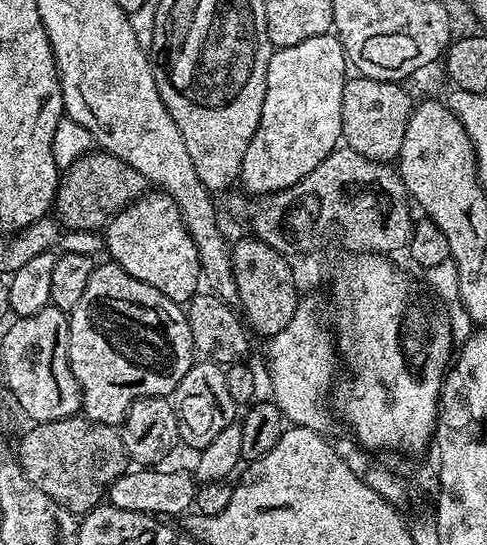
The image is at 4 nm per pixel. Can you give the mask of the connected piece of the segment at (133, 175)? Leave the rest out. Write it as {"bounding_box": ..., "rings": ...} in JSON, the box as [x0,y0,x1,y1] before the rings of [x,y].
{"bounding_box":[54,149,149,231],"rings":[[[96,149],[77,160],[68,170],[62,171],[59,190],[55,194],[54,209],[59,210],[57,218],[68,231],[102,231],[107,223],[116,218],[127,206],[148,193],[149,183],[137,168],[129,168],[125,160]]]}

